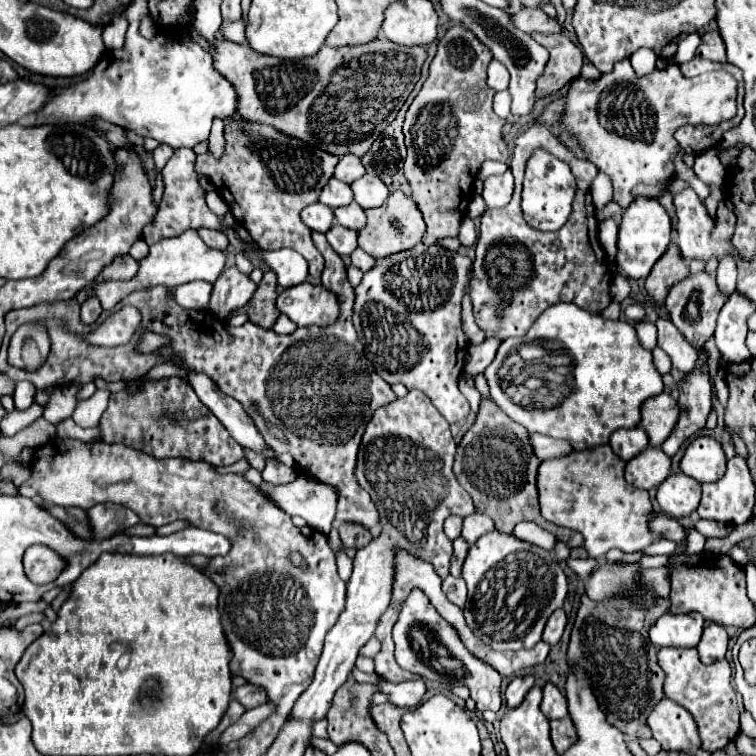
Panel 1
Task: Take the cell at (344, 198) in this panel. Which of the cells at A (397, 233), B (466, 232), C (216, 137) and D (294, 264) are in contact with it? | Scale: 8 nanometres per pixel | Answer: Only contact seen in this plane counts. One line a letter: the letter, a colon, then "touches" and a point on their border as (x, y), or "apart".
A: apart
B: apart
C: apart
D: apart

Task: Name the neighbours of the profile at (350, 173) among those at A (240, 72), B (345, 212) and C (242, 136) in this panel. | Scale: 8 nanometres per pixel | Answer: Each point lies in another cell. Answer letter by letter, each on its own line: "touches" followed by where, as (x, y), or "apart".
A: touches (352, 154)
B: apart
C: touches (335, 166)

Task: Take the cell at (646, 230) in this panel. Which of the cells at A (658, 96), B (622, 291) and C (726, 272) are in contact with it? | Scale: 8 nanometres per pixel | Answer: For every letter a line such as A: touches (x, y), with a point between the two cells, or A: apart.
A: touches (632, 203)
B: touches (623, 274)
C: apart

